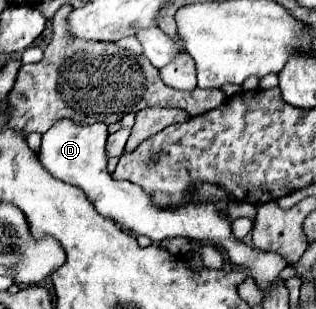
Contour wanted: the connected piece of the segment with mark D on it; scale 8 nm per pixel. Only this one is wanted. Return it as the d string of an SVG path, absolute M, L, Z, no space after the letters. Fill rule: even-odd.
M59 120L53 124L49 132L43 134L43 144L39 150L39 162L51 176L57 180L63 180L71 186L83 188L87 198L95 204L95 208L115 220L121 228L131 230L133 234L143 234L149 236L155 244L173 238L173 236L185 236L191 240L203 240L211 242L219 248L225 250L229 260L233 264L241 264L251 268L253 278L259 286L271 284L275 276L287 266L287 262L273 252L257 252L251 246L245 246L239 242L233 232L231 232L231 220L227 218L227 210L219 204L213 202L203 202L203 204L181 204L173 208L159 208L153 204L149 194L143 192L143 188L133 186L131 182L119 182L113 180L111 174L107 172L107 156L105 156L105 140L107 140L107 124L75 124L73 120Z

